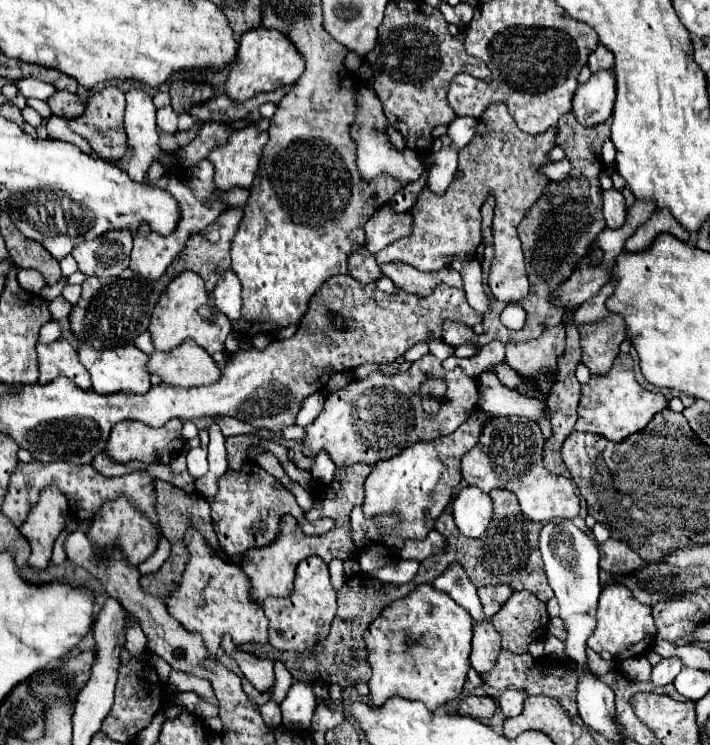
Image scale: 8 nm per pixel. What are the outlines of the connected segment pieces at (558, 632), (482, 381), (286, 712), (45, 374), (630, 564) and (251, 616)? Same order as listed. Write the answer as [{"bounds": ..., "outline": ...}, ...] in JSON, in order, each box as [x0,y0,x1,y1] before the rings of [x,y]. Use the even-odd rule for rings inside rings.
[{"bounds":[548,617,568,641],"outline":[[[558,617],[550,619],[550,623],[548,623],[548,629],[550,629],[550,633],[552,633],[554,637],[558,637],[560,641],[566,641],[566,637],[568,637],[568,631],[566,631],[566,627],[564,627],[564,621],[562,621],[562,619],[558,619]]]},{"bounds":[478,373,550,421],"outline":[[[484,373],[478,377],[478,391],[480,391],[478,405],[490,415],[522,415],[532,417],[534,421],[548,417],[550,421],[546,399],[520,395],[518,391],[504,387],[494,373],[492,375]]]},{"bounds":[282,681,316,729],"outline":[[[296,681],[282,701],[282,725],[286,729],[310,729],[316,709],[316,695],[310,683]]]},{"bounds":[36,339,92,389],"outline":[[[58,339],[48,345],[38,343],[36,351],[38,351],[38,363],[40,363],[40,379],[38,381],[42,385],[54,381],[58,375],[64,375],[64,377],[72,379],[78,387],[92,389],[88,371],[78,361],[76,349],[66,339]]]},{"bounds":[600,539,642,573],"outline":[[[608,539],[600,545],[600,569],[608,573],[632,573],[634,569],[642,567],[642,557],[632,551],[628,545],[616,539]]]},{"bounds":[166,529,268,657],"outline":[[[190,529],[184,541],[190,551],[190,561],[186,565],[180,587],[170,595],[166,603],[168,613],[190,633],[200,633],[212,657],[218,655],[222,637],[226,633],[236,633],[236,645],[268,643],[268,617],[264,615],[262,605],[252,599],[252,583],[248,581],[248,575],[242,571],[242,567],[210,555],[214,551],[206,545],[204,537],[198,531]]]}]

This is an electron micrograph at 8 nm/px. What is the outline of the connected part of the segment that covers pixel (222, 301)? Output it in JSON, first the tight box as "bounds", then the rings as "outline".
{"bounds":[212,269,242,321],"outline":[[[228,269],[228,271],[224,271],[224,277],[220,277],[220,281],[212,293],[216,309],[220,313],[224,313],[230,321],[240,317],[240,307],[242,307],[240,289],[242,289],[240,279],[236,277],[236,273],[232,273],[232,269]]]}

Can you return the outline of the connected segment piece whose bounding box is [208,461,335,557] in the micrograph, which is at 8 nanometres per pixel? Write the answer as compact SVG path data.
M246 461L238 473L228 469L226 475L218 481L218 493L208 501L212 507L214 531L218 535L222 551L228 557L246 553L252 547L262 547L272 543L272 539L278 533L278 521L284 513L294 515L298 525L308 536L328 533L335 527L335 521L330 518L308 521L304 517L304 509L300 509L294 495L254 461Z

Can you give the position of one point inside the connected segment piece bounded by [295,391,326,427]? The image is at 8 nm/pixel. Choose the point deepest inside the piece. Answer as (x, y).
(312, 406)

